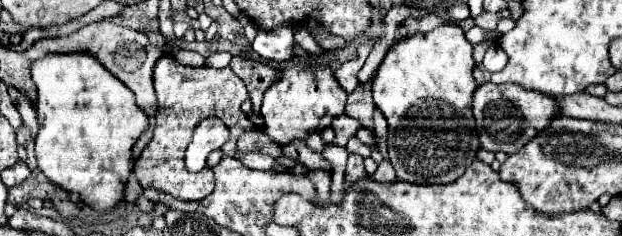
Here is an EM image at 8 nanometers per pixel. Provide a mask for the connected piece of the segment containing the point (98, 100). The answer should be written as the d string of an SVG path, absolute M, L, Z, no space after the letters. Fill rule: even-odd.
M71 53L71 55L47 55L37 59L31 67L33 81L37 85L37 117L39 117L39 135L35 141L35 157L41 173L67 193L77 193L79 201L97 213L107 213L125 201L123 191L129 179L129 173L135 169L133 145L139 141L141 133L147 129L147 115L135 105L135 95L129 87L123 87L105 67L99 67L99 61L93 55Z

